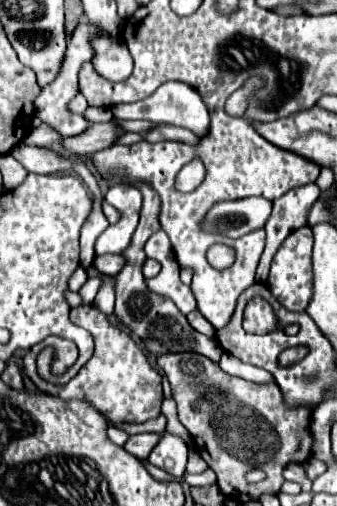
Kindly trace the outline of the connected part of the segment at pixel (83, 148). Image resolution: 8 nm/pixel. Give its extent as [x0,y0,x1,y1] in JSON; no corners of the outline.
[63,122,123,156]

